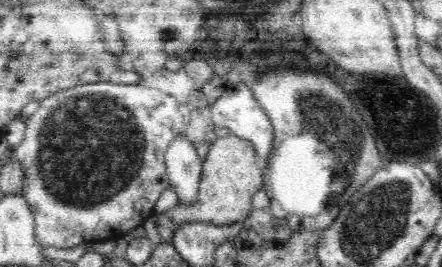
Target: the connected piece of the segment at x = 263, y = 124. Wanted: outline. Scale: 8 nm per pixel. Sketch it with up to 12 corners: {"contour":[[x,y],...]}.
{"contour":[[227,86],[210,106],[214,125],[250,141],[260,165],[274,129],[252,89]]}

